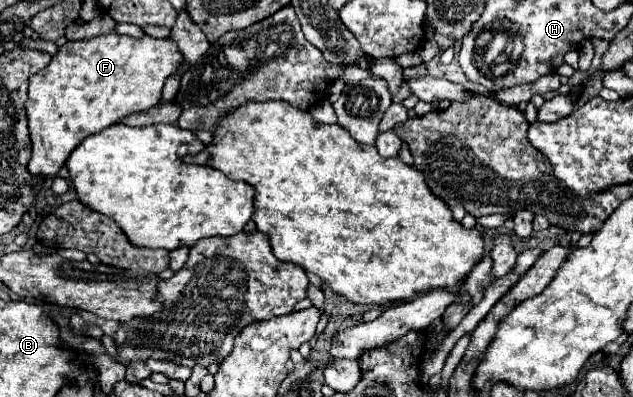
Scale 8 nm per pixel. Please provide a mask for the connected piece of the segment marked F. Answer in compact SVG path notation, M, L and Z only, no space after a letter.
M107 33L81 41L67 41L63 47L59 47L49 65L29 79L29 99L25 103L25 109L29 117L29 133L33 145L31 161L27 165L31 175L39 175L39 179L45 179L51 173L57 173L65 165L65 159L71 155L71 151L87 135L107 129L121 117L155 107L161 101L165 79L175 75L181 63L183 57L171 39L153 39L149 35L135 39L129 35Z

